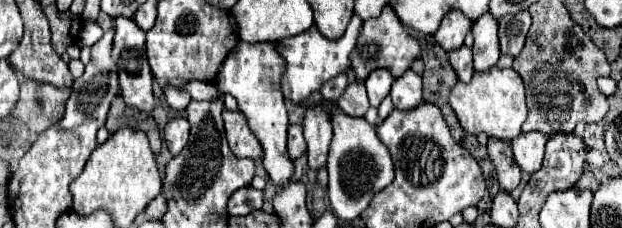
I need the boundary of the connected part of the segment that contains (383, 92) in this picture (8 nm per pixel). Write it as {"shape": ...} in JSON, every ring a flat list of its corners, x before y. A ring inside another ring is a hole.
{"shape":[[373,71,367,81,365,81,365,87,367,87,367,95,369,95,369,103,371,107,379,107,379,103,389,95,391,91,391,83,393,83,393,77,389,71]]}

